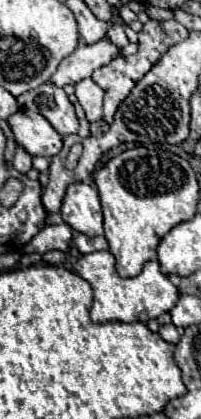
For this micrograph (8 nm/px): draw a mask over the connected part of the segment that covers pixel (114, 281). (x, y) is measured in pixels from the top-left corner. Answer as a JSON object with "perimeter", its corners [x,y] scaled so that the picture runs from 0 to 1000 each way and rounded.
{"perimeter":[[[547,599],[438,604],[388,618],[368,642],[468,690],[468,718],[458,718],[458,737],[448,737],[448,757],[468,771],[557,771],[557,766],[587,766],[587,771],[706,766],[706,771],[726,771],[726,766],[776,761],[786,752],[846,742],[896,709],[886,690],[796,647],[786,623],[766,623],[766,618],[736,623],[716,632],[706,652],[657,666],[587,661],[587,652],[567,642],[567,609]]]}

